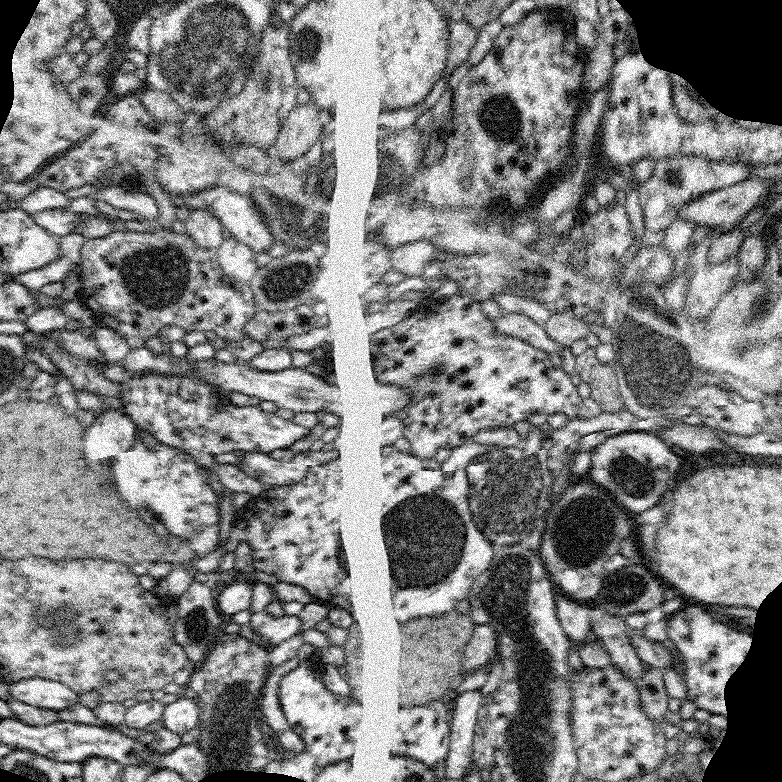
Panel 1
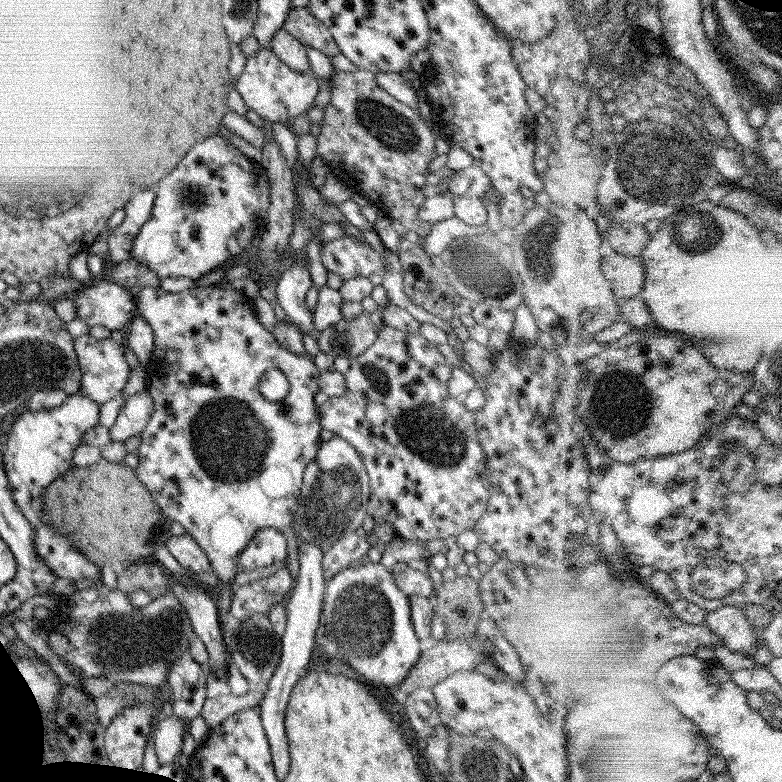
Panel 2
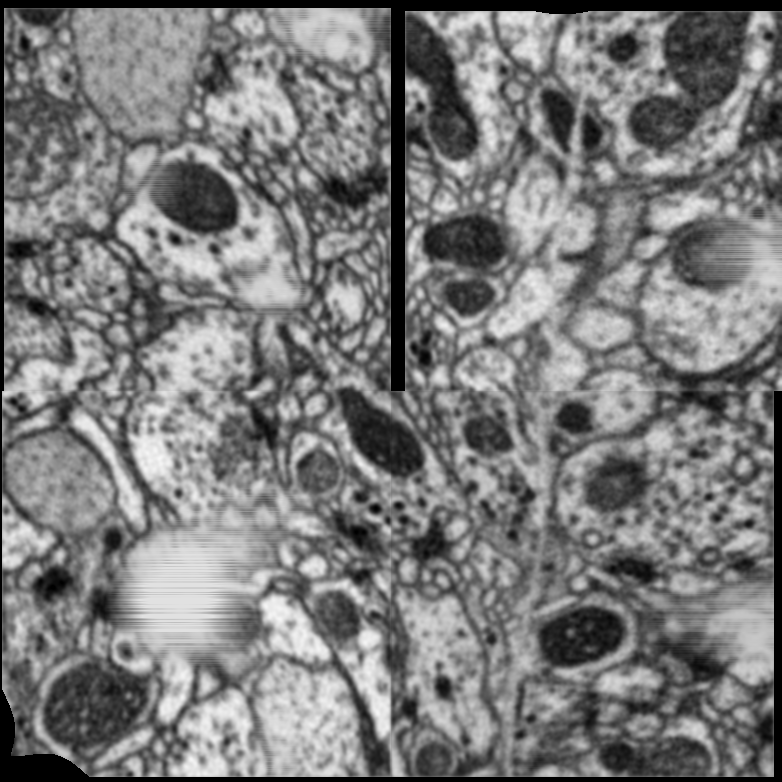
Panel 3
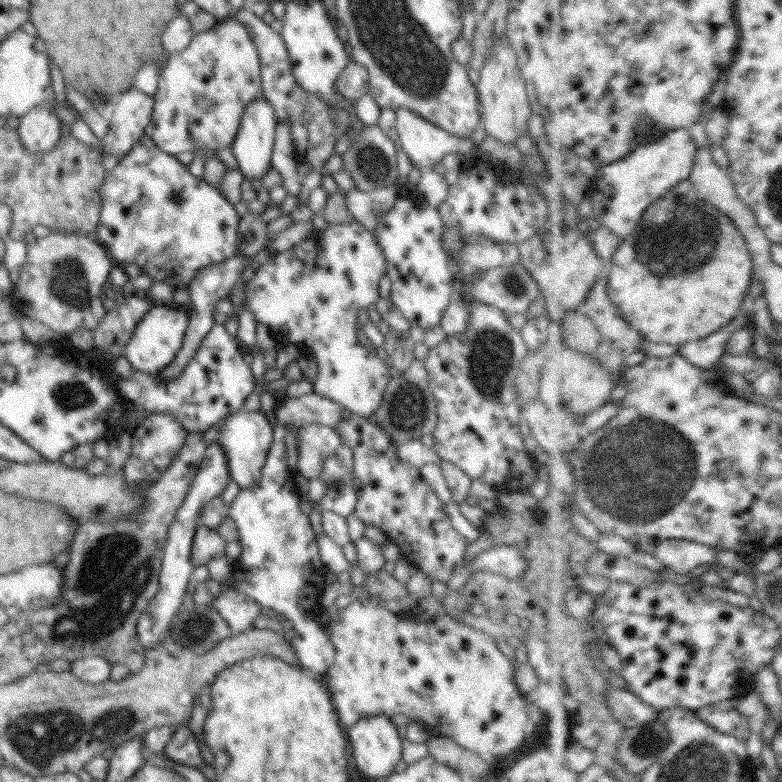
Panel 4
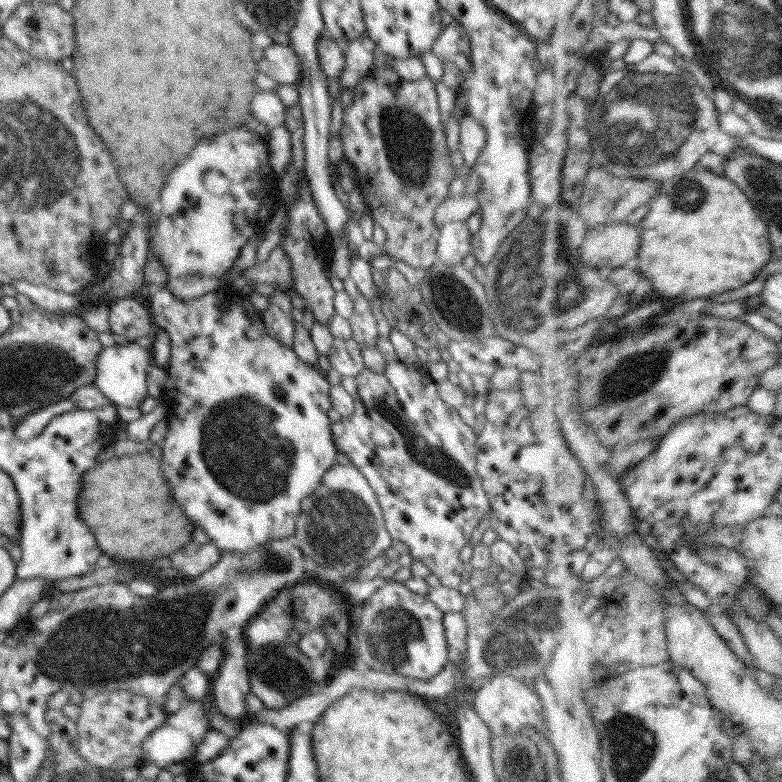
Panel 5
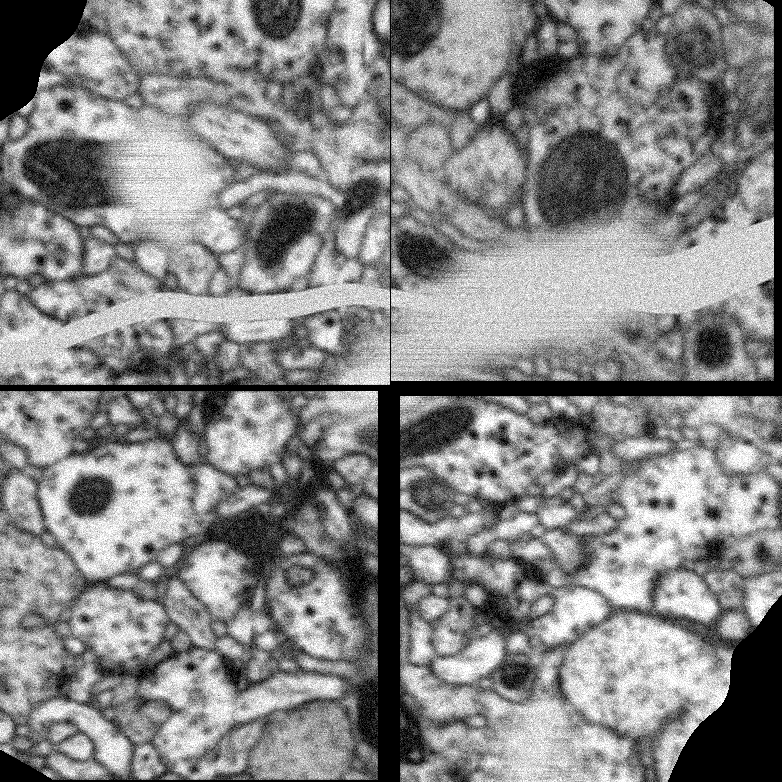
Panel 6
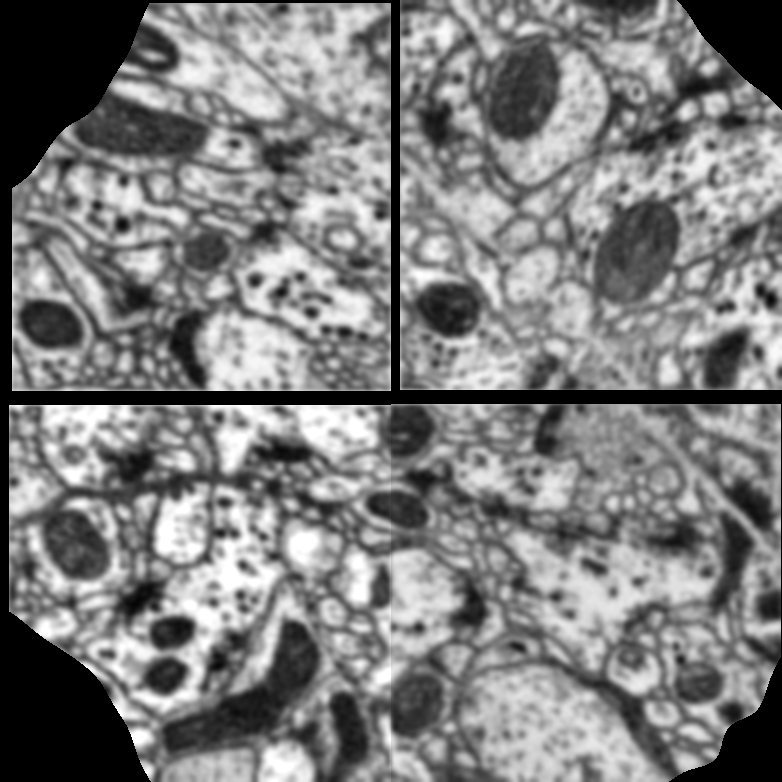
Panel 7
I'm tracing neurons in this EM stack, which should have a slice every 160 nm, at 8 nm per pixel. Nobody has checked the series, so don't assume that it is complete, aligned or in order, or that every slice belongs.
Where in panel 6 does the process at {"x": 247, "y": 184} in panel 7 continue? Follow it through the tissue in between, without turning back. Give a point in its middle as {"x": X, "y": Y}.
{"x": 215, "y": 230}

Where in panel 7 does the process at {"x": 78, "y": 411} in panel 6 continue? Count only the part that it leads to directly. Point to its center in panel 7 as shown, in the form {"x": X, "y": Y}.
{"x": 52, "y": 332}

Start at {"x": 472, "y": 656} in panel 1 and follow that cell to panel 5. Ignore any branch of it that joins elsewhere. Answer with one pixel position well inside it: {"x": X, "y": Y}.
{"x": 192, "y": 560}

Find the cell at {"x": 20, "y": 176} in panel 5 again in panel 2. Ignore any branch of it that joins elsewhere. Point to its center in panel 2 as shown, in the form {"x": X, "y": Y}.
{"x": 44, "y": 189}

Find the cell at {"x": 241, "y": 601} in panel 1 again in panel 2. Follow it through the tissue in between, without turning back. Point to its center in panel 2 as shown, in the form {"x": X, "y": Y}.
{"x": 106, "y": 305}

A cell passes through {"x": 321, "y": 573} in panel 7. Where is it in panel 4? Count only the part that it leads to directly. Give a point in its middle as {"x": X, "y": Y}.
{"x": 246, "y": 437}

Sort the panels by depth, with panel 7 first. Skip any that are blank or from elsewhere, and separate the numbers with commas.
7, 4, 6, 3, 2, 5, 1

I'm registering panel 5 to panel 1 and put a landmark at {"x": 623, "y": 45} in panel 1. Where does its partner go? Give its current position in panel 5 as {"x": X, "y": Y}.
{"x": 769, "y": 443}

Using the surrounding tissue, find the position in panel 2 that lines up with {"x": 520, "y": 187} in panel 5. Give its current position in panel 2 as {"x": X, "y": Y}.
{"x": 536, "y": 183}

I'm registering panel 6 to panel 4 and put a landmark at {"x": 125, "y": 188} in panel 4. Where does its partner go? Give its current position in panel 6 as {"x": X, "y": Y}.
{"x": 61, "y": 530}

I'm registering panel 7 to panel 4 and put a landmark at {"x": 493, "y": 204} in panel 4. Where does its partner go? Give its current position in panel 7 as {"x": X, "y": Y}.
{"x": 353, "y": 199}

